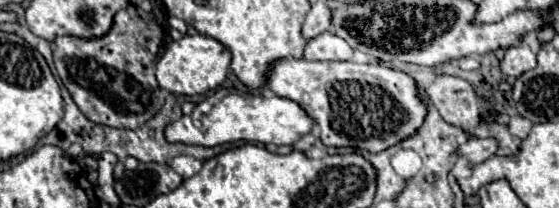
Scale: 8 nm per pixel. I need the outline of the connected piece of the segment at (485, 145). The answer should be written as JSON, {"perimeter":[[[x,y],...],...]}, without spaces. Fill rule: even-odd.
{"perimeter":[[[468,139],[456,149],[458,157],[468,157],[472,163],[482,163],[496,153],[498,143],[494,139]]]}

